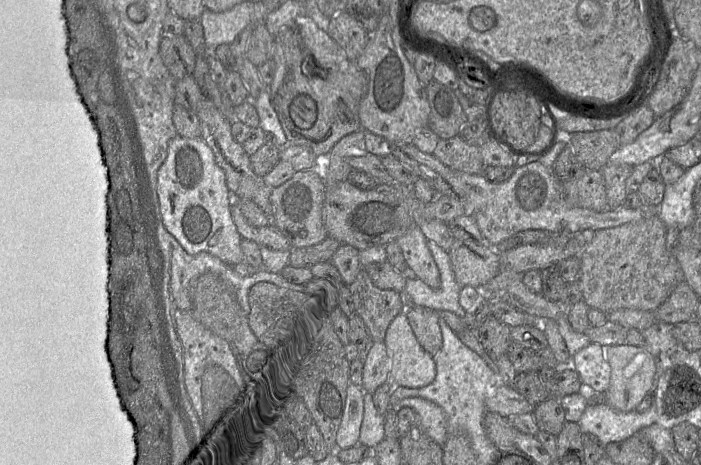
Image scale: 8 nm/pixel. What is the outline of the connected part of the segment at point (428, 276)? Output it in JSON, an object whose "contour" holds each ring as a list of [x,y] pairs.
{"contour":[[[413,225],[396,242],[407,267],[414,272],[415,276],[429,287],[438,289],[441,285],[440,273],[421,229]]]}

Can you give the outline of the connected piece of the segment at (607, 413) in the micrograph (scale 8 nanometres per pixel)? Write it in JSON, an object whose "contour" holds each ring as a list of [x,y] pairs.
{"contour":[[[654,403],[645,412],[622,412],[607,404],[588,405],[578,421],[582,432],[595,435],[603,446],[627,440],[655,423],[661,420]]]}

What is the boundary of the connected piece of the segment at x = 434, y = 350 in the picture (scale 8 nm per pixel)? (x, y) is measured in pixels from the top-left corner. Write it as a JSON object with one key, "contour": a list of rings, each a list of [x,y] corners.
{"contour":[[[412,306],[408,307],[406,314],[420,346],[431,356],[435,356],[443,345],[439,312],[422,306]]]}

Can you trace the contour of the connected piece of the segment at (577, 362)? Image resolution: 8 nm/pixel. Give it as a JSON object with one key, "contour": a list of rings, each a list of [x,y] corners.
{"contour":[[[591,342],[572,356],[570,365],[576,370],[585,387],[599,392],[607,391],[610,384],[610,364],[605,347]]]}

